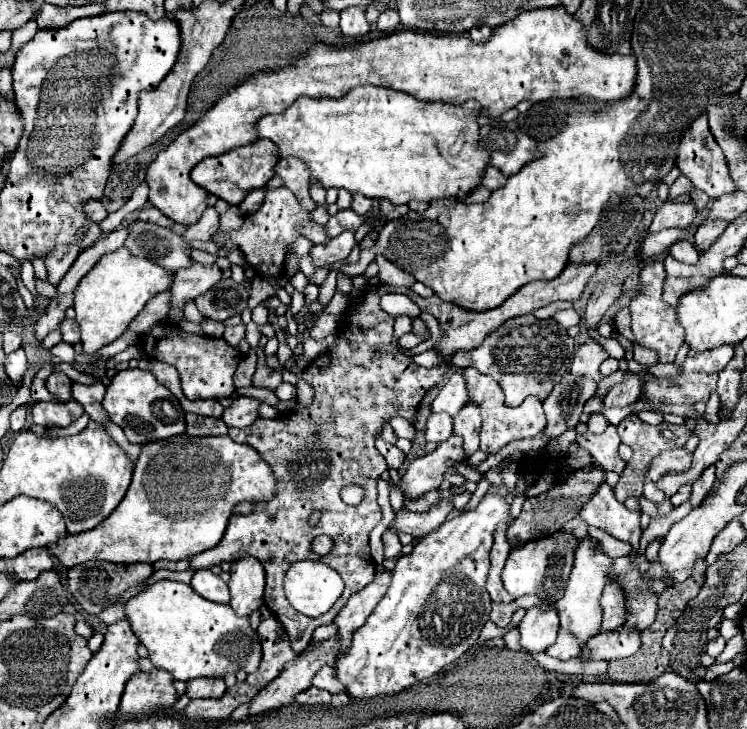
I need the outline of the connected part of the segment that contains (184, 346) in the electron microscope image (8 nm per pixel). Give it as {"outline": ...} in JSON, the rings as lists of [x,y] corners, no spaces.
{"outline":[[[156,325],[142,337],[142,347],[150,359],[164,361],[174,365],[180,373],[182,393],[190,401],[198,399],[224,399],[234,393],[234,371],[242,359],[240,351],[228,345],[222,337],[208,337],[208,335],[192,335],[182,331],[180,327],[170,325]]]}

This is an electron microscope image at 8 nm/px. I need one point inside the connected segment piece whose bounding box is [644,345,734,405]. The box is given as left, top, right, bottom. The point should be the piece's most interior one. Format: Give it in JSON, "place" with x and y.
{"place":[700,371]}

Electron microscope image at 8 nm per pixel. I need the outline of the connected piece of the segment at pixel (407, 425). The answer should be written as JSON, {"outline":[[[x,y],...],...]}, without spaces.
{"outline":[[[394,415],[394,417],[390,417],[388,423],[392,425],[392,429],[394,429],[394,433],[396,433],[398,437],[406,437],[406,439],[414,441],[414,427],[412,427],[410,421],[406,421],[406,419],[400,417],[400,415]]]}

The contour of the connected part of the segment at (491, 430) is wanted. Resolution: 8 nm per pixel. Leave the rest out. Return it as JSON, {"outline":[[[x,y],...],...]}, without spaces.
{"outline":[[[476,369],[464,371],[466,379],[466,389],[470,401],[480,409],[482,415],[482,427],[480,427],[480,449],[484,453],[496,453],[502,449],[506,443],[514,439],[524,439],[524,437],[536,437],[540,429],[544,427],[544,411],[542,411],[542,401],[536,397],[528,397],[520,407],[508,407],[504,403],[504,393],[496,381],[492,381],[488,375],[482,375]]]}

